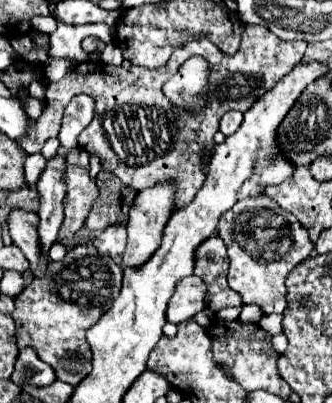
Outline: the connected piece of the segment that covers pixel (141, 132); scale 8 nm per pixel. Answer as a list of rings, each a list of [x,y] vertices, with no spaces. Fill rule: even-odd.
[[[247,24],[245,34],[241,36],[241,48],[233,56],[221,54],[221,50],[217,50],[213,42],[207,42],[207,38],[195,38],[177,48],[169,58],[169,64],[157,70],[145,70],[143,66],[131,66],[125,70],[123,66],[83,62],[59,82],[49,84],[47,106],[43,108],[43,114],[37,118],[37,122],[31,120],[27,134],[17,140],[17,144],[27,154],[35,154],[41,152],[47,138],[57,136],[57,116],[61,116],[61,110],[57,112],[57,90],[71,90],[73,96],[89,94],[95,100],[95,116],[93,122],[81,132],[79,146],[85,150],[95,150],[101,158],[101,164],[117,174],[117,178],[121,178],[123,184],[131,186],[133,190],[141,192],[161,180],[175,178],[179,182],[175,208],[183,208],[193,200],[205,182],[201,150],[205,150],[205,146],[213,150],[213,136],[223,114],[229,110],[247,112],[267,90],[271,90],[285,74],[293,70],[293,66],[301,62],[305,48],[307,44],[303,40],[285,42],[273,36],[265,26]],[[195,54],[209,60],[213,74],[209,78],[211,86],[205,108],[197,114],[185,114],[185,110],[169,104],[161,92],[161,86],[187,58]]]

